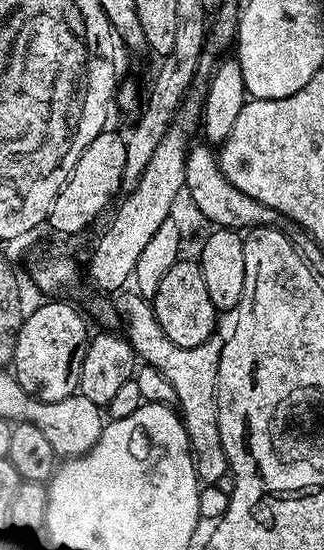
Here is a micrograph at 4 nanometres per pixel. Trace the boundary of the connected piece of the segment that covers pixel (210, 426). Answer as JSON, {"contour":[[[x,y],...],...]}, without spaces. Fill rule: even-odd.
{"contour":[[[139,293],[131,294],[124,299],[124,311],[122,307],[122,323],[125,328],[128,326],[128,344],[145,364],[157,367],[174,385],[178,411],[184,420],[184,427],[188,430],[188,442],[192,445],[192,454],[196,461],[196,474],[200,476],[201,484],[219,484],[220,478],[227,476],[230,471],[218,433],[216,408],[216,378],[224,339],[213,337],[202,341],[202,345],[193,347],[174,345],[174,341],[170,341],[170,337],[162,333],[162,325],[158,325],[151,302]]]}

